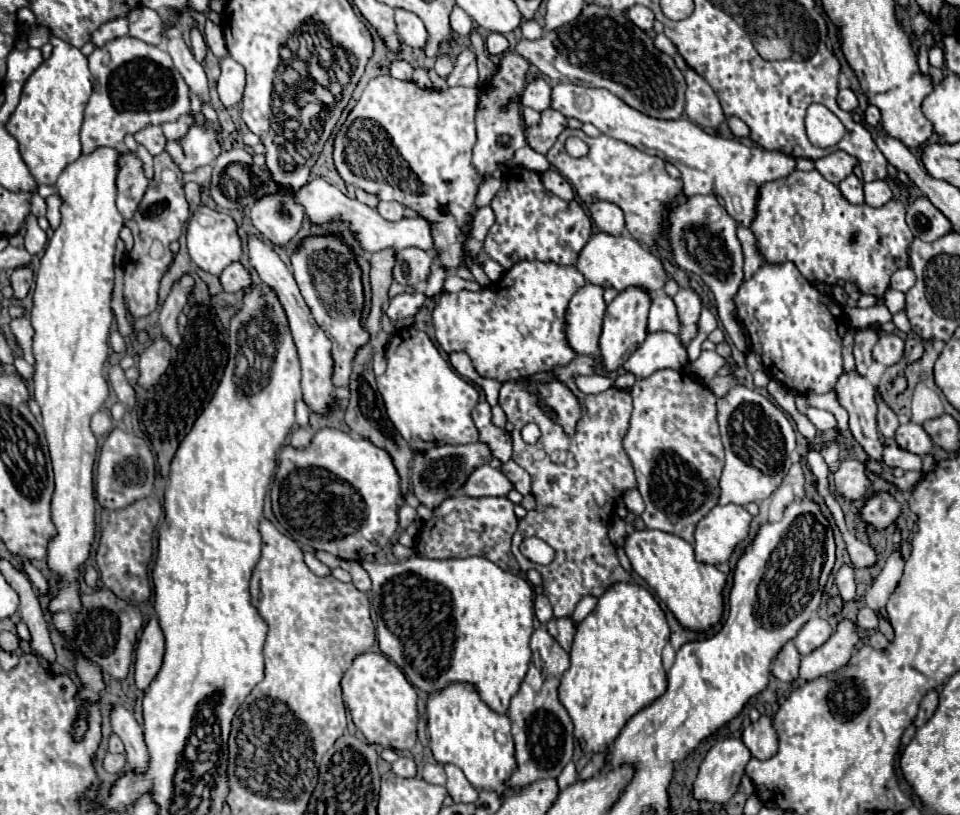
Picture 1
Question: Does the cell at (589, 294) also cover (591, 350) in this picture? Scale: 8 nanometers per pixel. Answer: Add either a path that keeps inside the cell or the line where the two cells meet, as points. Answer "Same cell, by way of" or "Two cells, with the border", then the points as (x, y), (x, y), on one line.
Same cell, by way of (587, 322)

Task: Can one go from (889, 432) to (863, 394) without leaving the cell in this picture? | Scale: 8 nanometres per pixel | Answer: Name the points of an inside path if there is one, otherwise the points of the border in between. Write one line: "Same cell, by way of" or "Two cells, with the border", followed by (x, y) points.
Two cells, with the border (876, 386), (874, 387), (874, 397), (877, 405), (877, 428), (880, 432), (881, 438), (883, 438), (884, 440)

